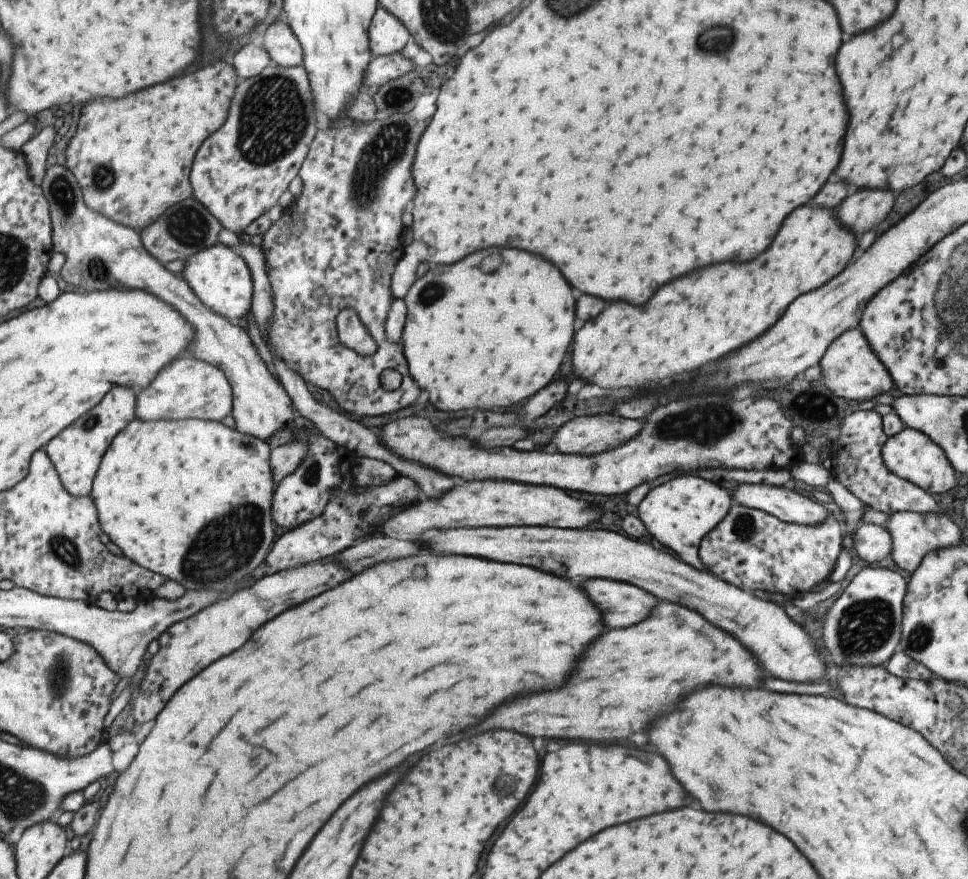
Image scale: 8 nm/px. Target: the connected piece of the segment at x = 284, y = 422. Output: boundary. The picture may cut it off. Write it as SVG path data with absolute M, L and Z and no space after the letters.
M64 165L45 166L38 185L48 204L51 252L65 254L65 262L58 272L63 282L87 292L109 288L143 290L155 298L161 298L161 302L169 302L169 306L173 306L173 310L177 310L181 318L193 326L193 342L189 342L187 352L197 360L217 366L229 382L232 394L230 415L237 432L267 442L273 434L292 424L289 395L277 378L269 374L241 323L228 321L210 308L205 308L183 278L166 270L162 263L145 252L138 231L87 208L75 177Z

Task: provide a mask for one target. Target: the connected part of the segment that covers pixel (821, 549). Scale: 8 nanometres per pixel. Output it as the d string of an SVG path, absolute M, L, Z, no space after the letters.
M733 503L721 522L701 538L697 554L705 571L739 590L771 592L795 599L828 579L842 549L840 536L832 508L821 524L803 526Z

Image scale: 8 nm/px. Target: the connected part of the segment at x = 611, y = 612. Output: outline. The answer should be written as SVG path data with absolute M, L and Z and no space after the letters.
M583 580L579 584L597 610L601 610L601 624L609 628L625 628L643 620L649 610L659 602L653 594L637 590L633 584L613 582L613 580Z

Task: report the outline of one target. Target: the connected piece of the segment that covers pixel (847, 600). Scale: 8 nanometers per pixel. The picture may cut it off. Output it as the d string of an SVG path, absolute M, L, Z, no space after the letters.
M864 567L845 586L821 622L821 640L837 666L884 665L900 639L901 604L907 579L885 567Z

